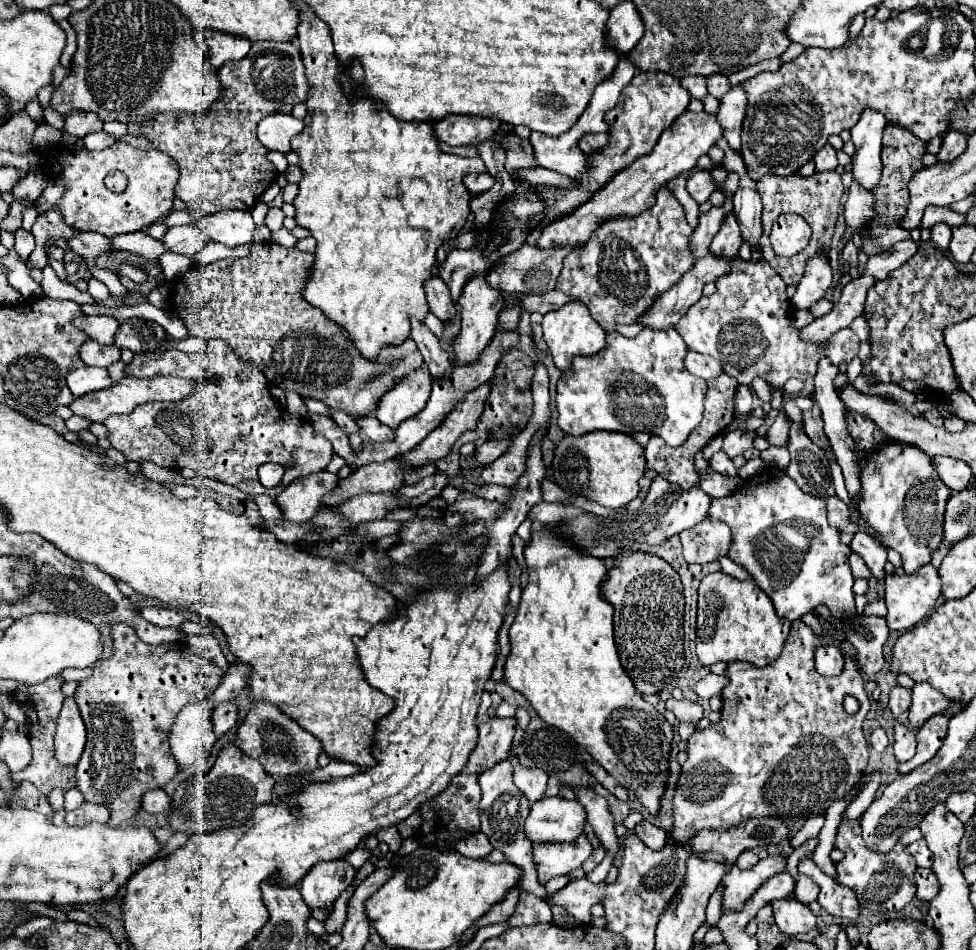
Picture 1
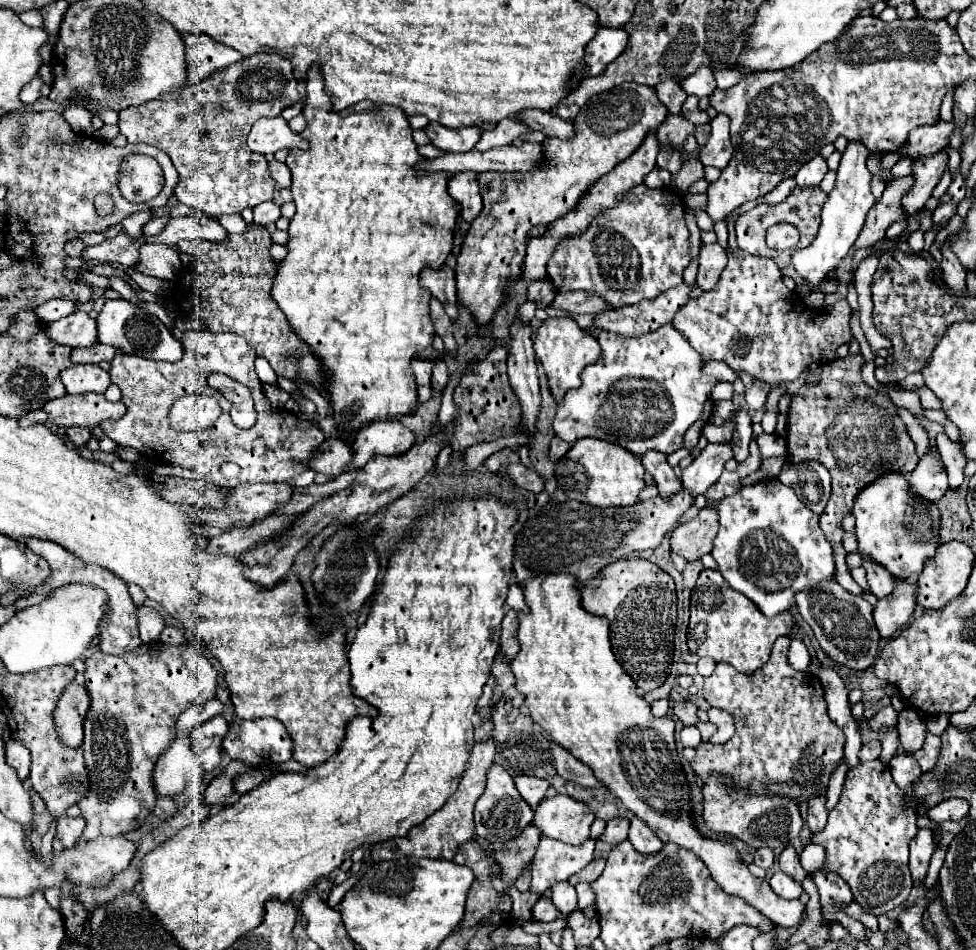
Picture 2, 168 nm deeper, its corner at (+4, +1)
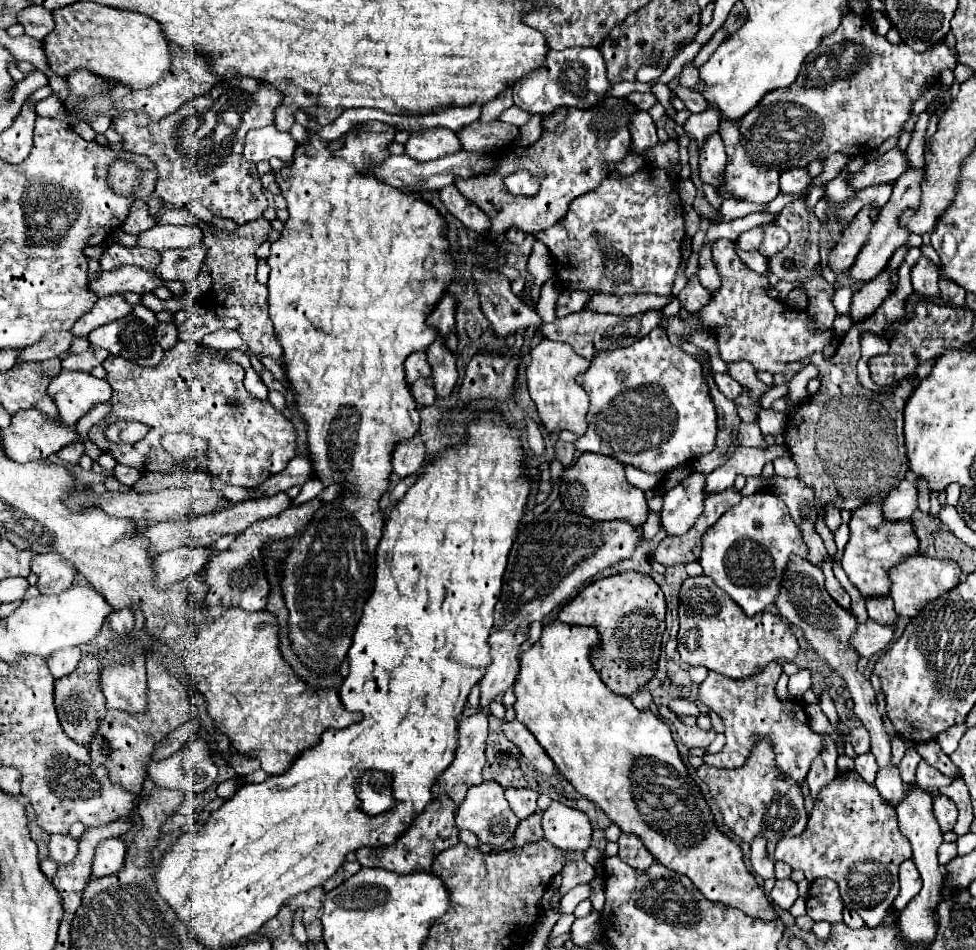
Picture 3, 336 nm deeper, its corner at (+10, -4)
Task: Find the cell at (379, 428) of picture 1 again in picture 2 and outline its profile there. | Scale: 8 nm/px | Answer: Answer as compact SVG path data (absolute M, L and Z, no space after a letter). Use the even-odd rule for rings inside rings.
M397 420L373 422L357 434L357 438L353 442L353 448L355 448L353 460L349 462L349 466L343 472L353 472L353 470L365 466L367 460L371 456L377 456L377 454L381 454L381 456L401 456L415 442L417 442L415 434Z

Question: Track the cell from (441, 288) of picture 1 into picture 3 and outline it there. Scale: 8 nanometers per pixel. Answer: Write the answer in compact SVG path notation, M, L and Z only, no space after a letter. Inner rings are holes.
M441 335L435 337L435 341L427 347L427 361L433 367L433 381L437 397L449 397L449 393L455 387L457 381L457 369L455 369L455 355L445 347L445 341Z

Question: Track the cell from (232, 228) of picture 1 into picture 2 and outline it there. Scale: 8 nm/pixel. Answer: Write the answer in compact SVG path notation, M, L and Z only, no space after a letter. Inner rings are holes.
M195 214L183 218L171 218L161 234L155 236L153 242L159 244L177 244L179 240L209 240L219 242L227 236L227 232L209 216Z

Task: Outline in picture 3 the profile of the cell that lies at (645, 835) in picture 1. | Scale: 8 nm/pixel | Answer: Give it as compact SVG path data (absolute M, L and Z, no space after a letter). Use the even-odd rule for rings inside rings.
M621 833L617 843L619 843L619 859L635 869L647 869L655 861L653 855L645 851L645 845L641 843L641 839L637 839L635 835Z

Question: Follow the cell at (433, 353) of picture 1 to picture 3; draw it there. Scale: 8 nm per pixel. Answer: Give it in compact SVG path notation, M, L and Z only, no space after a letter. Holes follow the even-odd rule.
M431 377L417 379L417 381L411 385L411 393L413 393L413 397L415 397L415 401L417 401L419 405L433 405L435 399L437 399Z

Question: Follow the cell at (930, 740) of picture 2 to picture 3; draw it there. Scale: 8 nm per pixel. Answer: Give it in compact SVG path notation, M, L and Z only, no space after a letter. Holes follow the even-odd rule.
M925 761L919 763L917 767L917 785L927 791L937 791L939 787L949 785L953 779L947 779L943 773L939 773L935 767L927 765Z

